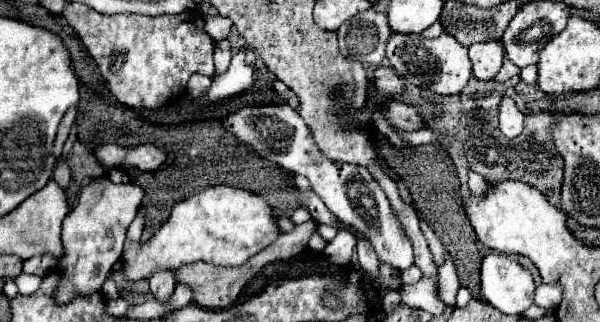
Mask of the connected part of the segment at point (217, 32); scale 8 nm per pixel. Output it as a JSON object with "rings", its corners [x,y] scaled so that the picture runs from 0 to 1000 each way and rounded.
{"rings":[[[343,50],[343,99],[350,99],[350,118],[367,130],[373,118],[380,118],[387,87],[387,62],[377,50]]]}

